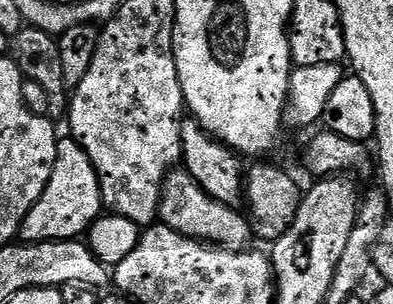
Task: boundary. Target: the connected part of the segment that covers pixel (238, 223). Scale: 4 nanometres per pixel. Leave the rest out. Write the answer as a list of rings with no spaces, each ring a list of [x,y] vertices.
[[[172,170],[167,175],[167,180],[163,184],[163,197],[159,203],[158,219],[164,228],[172,228],[194,240],[201,240],[208,244],[218,244],[220,248],[228,248],[234,252],[244,251],[250,245],[247,243],[252,243],[253,240],[250,219],[242,211],[209,198],[209,194],[205,194],[205,190],[201,190],[201,186],[197,186],[193,182],[193,178],[186,170]]]

